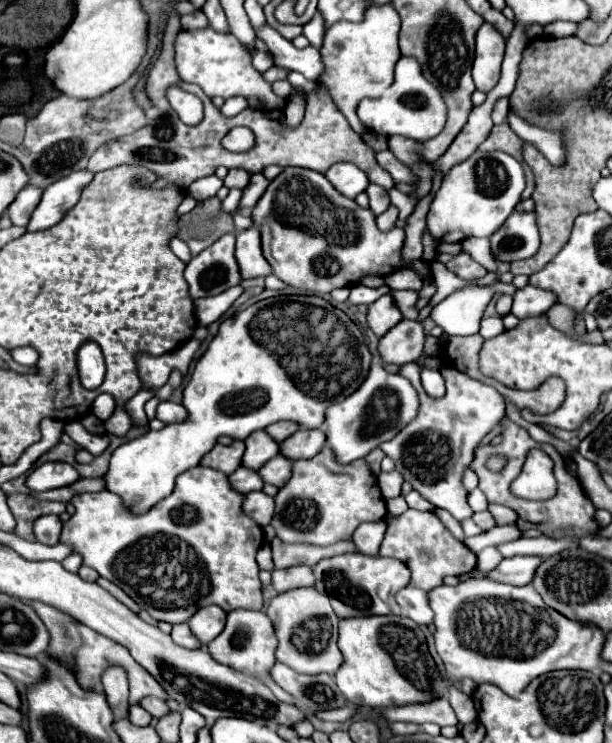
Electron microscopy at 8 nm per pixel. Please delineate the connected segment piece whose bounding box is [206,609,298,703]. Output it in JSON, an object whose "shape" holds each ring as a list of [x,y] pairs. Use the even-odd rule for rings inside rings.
{"shape":[[[250,609],[230,611],[224,631],[206,649],[218,663],[230,665],[232,669],[238,669],[238,671],[248,671],[254,677],[258,677],[260,681],[264,681],[280,701],[298,703],[294,697],[290,697],[290,693],[286,693],[284,689],[278,689],[278,685],[274,685],[274,681],[270,681],[270,677],[266,677],[266,669],[270,669],[270,665],[274,665],[274,661],[276,661],[276,657],[274,657],[276,635],[274,635],[272,621],[268,619],[268,615],[264,611],[250,611]]]}

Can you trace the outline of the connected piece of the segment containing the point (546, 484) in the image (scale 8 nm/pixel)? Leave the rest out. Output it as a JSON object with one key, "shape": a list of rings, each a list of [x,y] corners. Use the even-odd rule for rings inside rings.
{"shape":[[[532,449],[522,473],[510,485],[510,491],[520,499],[550,499],[554,495],[552,459],[540,449]]]}

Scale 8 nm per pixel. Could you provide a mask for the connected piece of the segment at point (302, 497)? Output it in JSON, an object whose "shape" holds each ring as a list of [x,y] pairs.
{"shape":[[[324,447],[312,459],[294,461],[292,479],[276,495],[276,511],[270,525],[284,543],[332,545],[352,539],[352,533],[360,523],[382,521],[384,517],[386,501],[366,459],[342,465],[336,461],[334,451]]]}

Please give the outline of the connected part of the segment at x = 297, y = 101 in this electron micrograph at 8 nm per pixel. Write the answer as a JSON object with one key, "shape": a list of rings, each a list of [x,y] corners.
{"shape":[[[294,95],[289,99],[284,108],[286,123],[290,127],[296,127],[304,117],[306,100],[301,95]]]}

